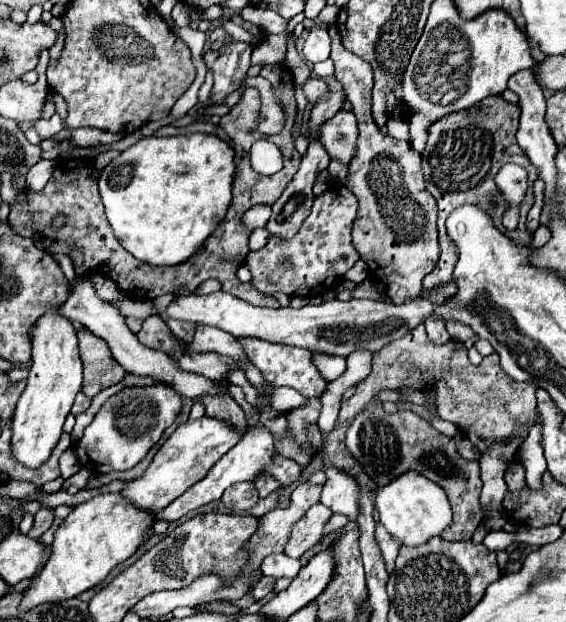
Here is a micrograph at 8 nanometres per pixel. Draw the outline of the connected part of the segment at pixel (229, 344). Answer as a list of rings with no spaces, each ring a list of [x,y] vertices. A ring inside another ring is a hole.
[[[198,326],[194,340],[188,346],[190,352],[218,352],[218,354],[226,354],[232,358],[246,358],[242,346],[238,344],[238,338],[234,338],[232,334],[220,330],[220,328],[212,328],[212,326]]]

